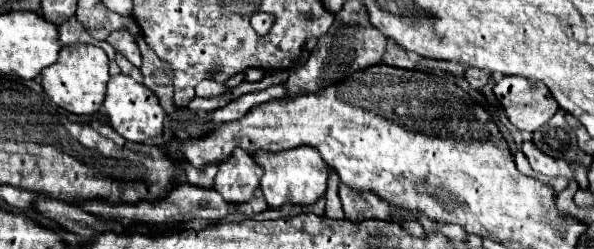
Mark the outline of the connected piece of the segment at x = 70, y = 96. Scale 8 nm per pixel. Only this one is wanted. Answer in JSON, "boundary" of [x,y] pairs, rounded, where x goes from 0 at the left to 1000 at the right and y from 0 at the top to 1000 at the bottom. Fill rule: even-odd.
{"boundary":[[[120,177],[106,185],[99,209],[99,241],[79,265],[69,289],[69,337],[76,378],[86,394],[89,418],[103,426],[123,458],[160,458],[177,394],[177,353],[184,329],[184,233],[180,217],[153,177]]]}

